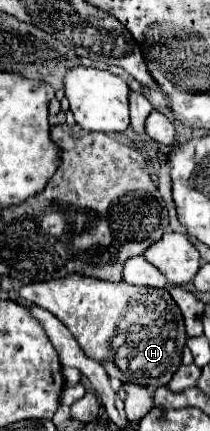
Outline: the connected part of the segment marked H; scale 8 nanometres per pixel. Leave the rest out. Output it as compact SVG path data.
M74 274L60 280L26 284L20 290L20 296L26 300L26 304L38 304L50 310L60 322L64 322L64 326L78 340L84 354L104 364L112 378L120 378L124 382L136 382L140 386L148 380L154 380L154 388L156 388L156 386L166 386L172 374L176 372L176 368L182 364L182 348L188 340L184 330L184 320L180 308L174 304L172 296L164 288L132 286L126 282L106 282L106 280Z

